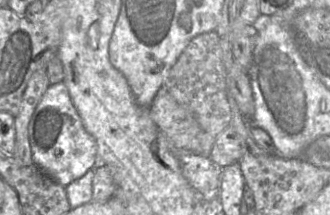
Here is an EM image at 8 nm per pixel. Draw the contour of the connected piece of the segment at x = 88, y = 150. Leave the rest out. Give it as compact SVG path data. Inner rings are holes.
M63 81L48 87L30 119L28 133L33 164L63 187L98 166L96 141L86 131Z

